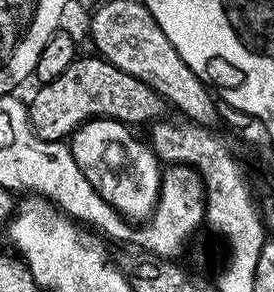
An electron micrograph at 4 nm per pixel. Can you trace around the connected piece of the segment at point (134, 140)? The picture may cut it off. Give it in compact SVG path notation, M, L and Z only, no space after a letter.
M91 118L74 131L68 145L92 188L112 209L127 219L146 220L158 204L164 170L151 147L130 130L133 129L127 123L117 122L115 118Z

